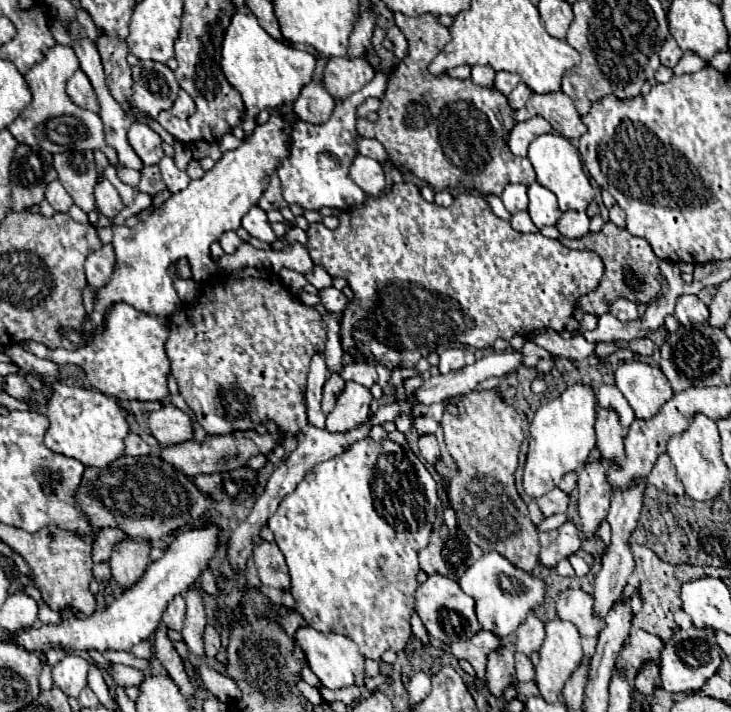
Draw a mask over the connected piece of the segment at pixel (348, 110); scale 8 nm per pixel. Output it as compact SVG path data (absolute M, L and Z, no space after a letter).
M376 73L376 77L362 87L358 93L350 95L344 101L338 101L332 117L322 125L312 125L306 121L296 121L292 131L292 147L290 157L282 161L276 169L282 181L282 193L288 203L298 203L302 209L322 209L336 207L348 209L366 201L364 191L352 183L348 175L348 167L358 153L356 149L356 107L368 97L382 97L386 89L386 73Z

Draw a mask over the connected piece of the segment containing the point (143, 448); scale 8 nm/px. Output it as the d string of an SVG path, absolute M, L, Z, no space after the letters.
M128 435L126 437L126 455L148 455L150 453L150 447L148 447L148 443L144 443L142 439L140 439L140 435Z

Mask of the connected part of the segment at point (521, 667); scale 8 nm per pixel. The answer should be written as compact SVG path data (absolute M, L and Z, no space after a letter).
M516 653L516 679L518 681L532 681L534 679L534 665L528 655Z

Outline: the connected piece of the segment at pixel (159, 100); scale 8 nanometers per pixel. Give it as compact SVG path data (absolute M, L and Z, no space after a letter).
M140 61L132 67L132 79L136 107L150 117L158 117L160 111L170 109L180 91L172 69L164 63Z

